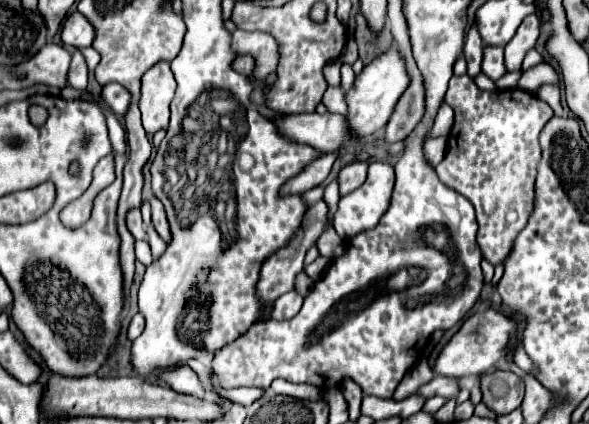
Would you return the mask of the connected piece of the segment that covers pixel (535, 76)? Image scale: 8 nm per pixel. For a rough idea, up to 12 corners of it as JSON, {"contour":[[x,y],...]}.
{"contour":[[548,64],[522,70],[518,88],[534,92],[542,84],[558,84]]}

